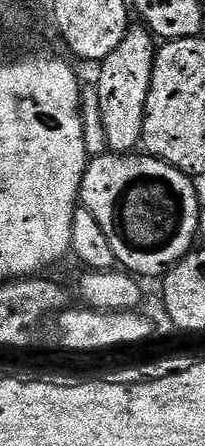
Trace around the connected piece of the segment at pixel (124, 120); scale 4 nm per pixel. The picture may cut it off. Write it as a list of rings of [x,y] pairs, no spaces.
[[[144,27],[130,28],[125,38],[107,59],[100,62],[95,88],[97,110],[103,123],[105,144],[110,154],[132,154],[141,145],[145,104],[151,87],[155,38]]]

